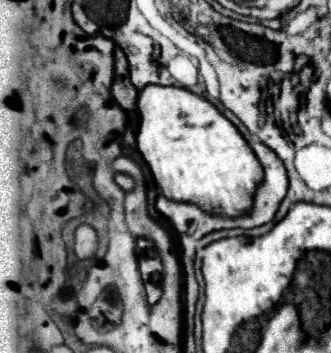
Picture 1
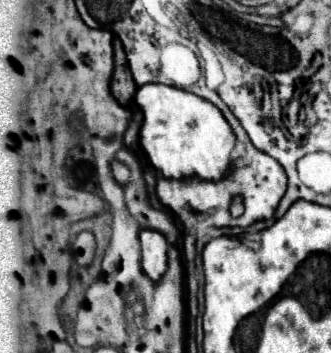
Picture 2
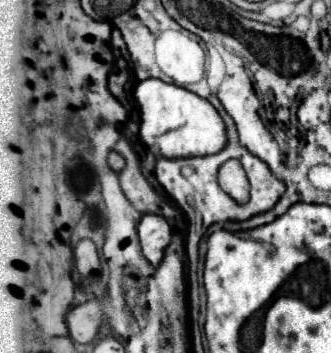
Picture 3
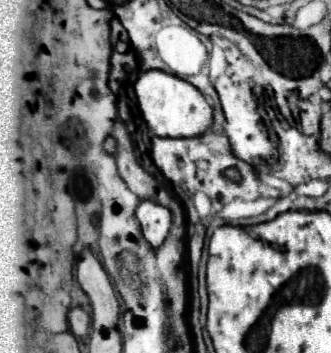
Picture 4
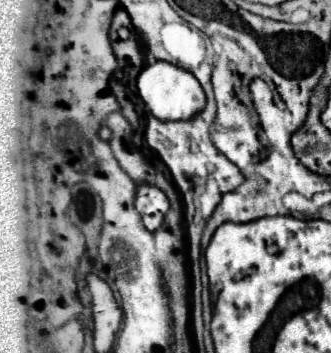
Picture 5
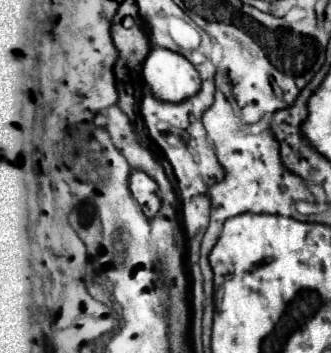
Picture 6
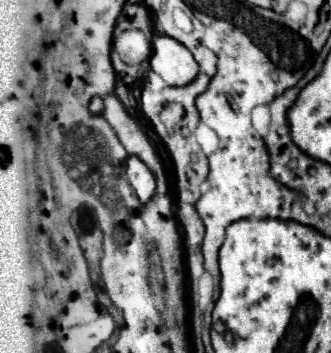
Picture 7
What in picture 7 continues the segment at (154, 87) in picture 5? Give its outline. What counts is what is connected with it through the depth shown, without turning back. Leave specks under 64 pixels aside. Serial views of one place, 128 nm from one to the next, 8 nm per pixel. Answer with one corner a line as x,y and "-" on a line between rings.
154,34
152,38
152,54
150,54
150,68
164,78
168,86
188,86
196,80
200,68
190,54
188,48
184,48
180,42

